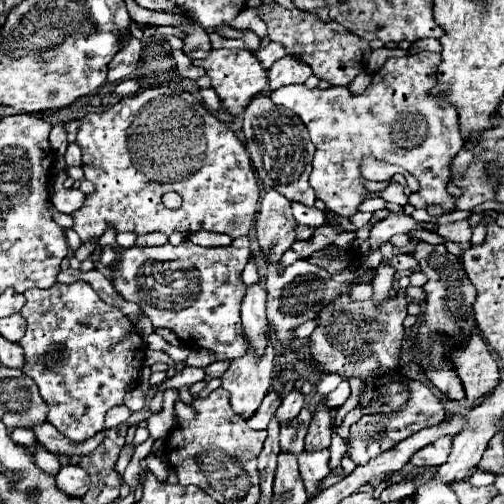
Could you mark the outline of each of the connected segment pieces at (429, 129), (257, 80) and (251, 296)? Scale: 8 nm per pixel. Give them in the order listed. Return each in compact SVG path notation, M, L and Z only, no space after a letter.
M429 51L399 59L391 57L373 75L371 85L361 95L351 95L347 87L309 89L305 85L287 85L269 95L273 103L301 117L309 129L317 149L309 185L327 209L343 217L353 217L359 203L369 199L369 191L361 185L359 163L363 155L373 155L379 161L407 169L419 181L419 191L408 198L415 209L439 205L445 213L455 211L457 205L447 193L447 183L451 181L453 157L463 147L463 139L457 135L457 111L445 99L429 95L439 63L441 55Z
M213 49L207 59L193 59L193 63L197 63L199 67L203 67L207 71L207 77L211 79L211 87L215 89L215 93L219 95L225 111L229 115L239 115L255 95L263 93L267 89L267 73L261 67L261 63L243 49Z
M261 283L247 287L247 295L241 305L243 331L249 339L249 345L255 349L257 357L261 357L269 345L269 321L265 315L265 289Z

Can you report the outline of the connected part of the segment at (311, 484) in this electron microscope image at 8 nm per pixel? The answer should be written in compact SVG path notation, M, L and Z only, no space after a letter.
M329 449L315 451L313 455L305 455L305 451L303 451L297 459L299 459L301 477L305 481L307 497L311 499L311 497L321 493L321 481L331 473L331 469L329 469Z

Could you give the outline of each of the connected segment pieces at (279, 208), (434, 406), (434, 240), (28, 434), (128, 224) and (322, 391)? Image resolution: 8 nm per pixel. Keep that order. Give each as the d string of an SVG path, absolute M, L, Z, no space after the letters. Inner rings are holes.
M267 191L261 199L255 231L267 263L277 263L295 243L291 203L277 191Z
M407 381L407 385L409 385L409 391L411 391L411 397L401 411L395 411L395 413L389 413L389 415L385 415L385 413L365 415L365 417L361 417L361 421L357 421L353 425L351 435L349 435L351 445L349 445L347 453L351 455L351 459L357 465L367 463L369 459L377 457L381 451L387 451L389 447L395 447L399 441L417 433L421 427L441 423L441 419L445 419L445 403L441 403L429 387L425 387L419 381Z
M426 230L412 231L411 233L408 233L408 235L410 238L417 237L420 240L433 245L443 244L444 241L444 239L437 235L437 233Z
M13 431L11 439L19 445L25 445L29 455L35 455L35 449L37 449L37 439L35 439L35 433L33 431Z
M151 87L143 93L123 97L117 105L101 113L91 113L81 119L77 133L77 143L83 149L81 167L85 177L95 185L95 193L87 195L85 205L73 213L75 231L83 243L91 237L99 239L111 225L117 229L117 233L135 231L137 235L143 235L151 231L163 231L165 235L171 235L177 231L197 233L205 229L225 233L235 239L247 235L249 227L255 222L261 189L257 185L245 145L225 123L213 117L195 95L187 91L175 95L171 89L169 93L171 95L167 95L167 87ZM171 189L183 197L183 205L177 211L167 209L161 201L163 193Z
M325 375L325 377L317 383L315 391L317 391L319 395L329 395L333 389L337 389L337 385L339 385L341 381L343 381L341 375Z

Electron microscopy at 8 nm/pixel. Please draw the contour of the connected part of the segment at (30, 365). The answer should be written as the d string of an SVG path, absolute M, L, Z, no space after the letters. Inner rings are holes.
M75 281L69 285L55 283L51 289L29 289L25 297L27 305L21 309L21 315L27 319L27 333L21 339L21 347L27 357L25 373L37 383L41 397L49 405L47 421L73 441L89 439L105 429L107 411L115 405L123 405L125 393L137 385L145 341L139 337L135 325L131 325L131 321L117 307L101 301L101 297L85 281ZM59 351L63 351L63 363L41 363L41 355L57 355Z

